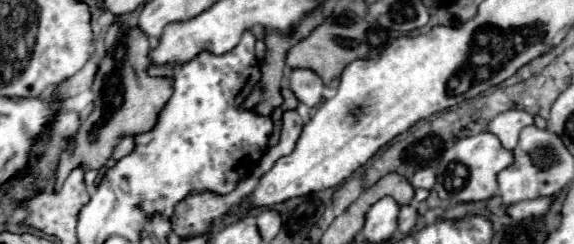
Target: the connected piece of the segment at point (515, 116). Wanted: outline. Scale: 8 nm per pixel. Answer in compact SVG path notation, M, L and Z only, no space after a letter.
M507 110L503 114L499 114L495 120L489 122L487 130L497 134L501 144L507 148L507 150L513 150L517 146L517 140L519 140L519 132L525 128L525 126L531 126L533 124L533 116L529 112L523 112L523 110Z

